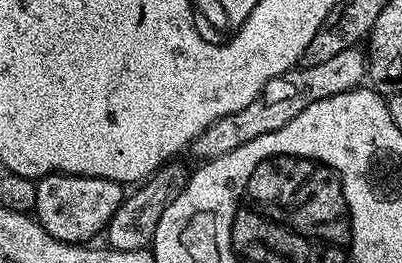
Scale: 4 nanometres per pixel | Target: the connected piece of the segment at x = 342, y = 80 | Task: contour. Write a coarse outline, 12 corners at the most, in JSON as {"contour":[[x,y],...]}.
{"contour":[[360,46],[270,78],[254,102],[218,118],[190,152],[222,158],[282,130],[306,106],[361,87]]}

